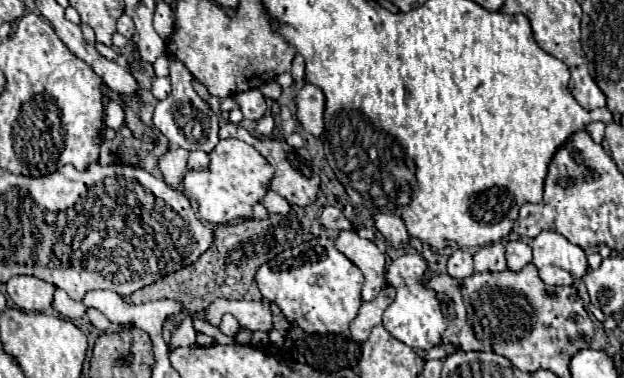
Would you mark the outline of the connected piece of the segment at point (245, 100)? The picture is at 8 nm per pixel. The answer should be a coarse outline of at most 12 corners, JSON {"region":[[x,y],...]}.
{"region":[[258,88],[238,92],[246,120],[258,120],[266,112],[264,96]]}

